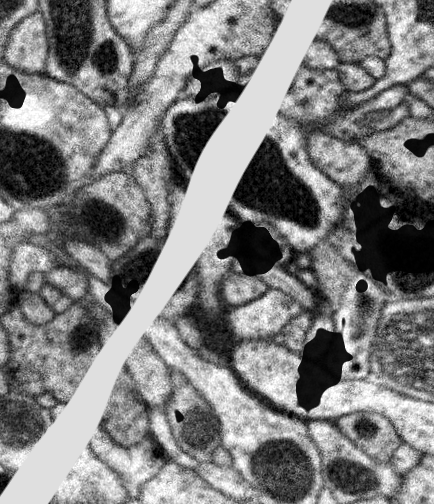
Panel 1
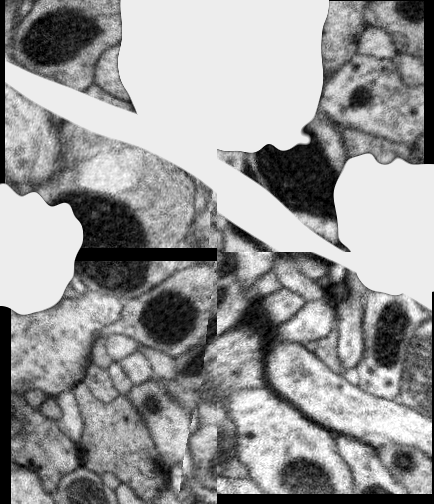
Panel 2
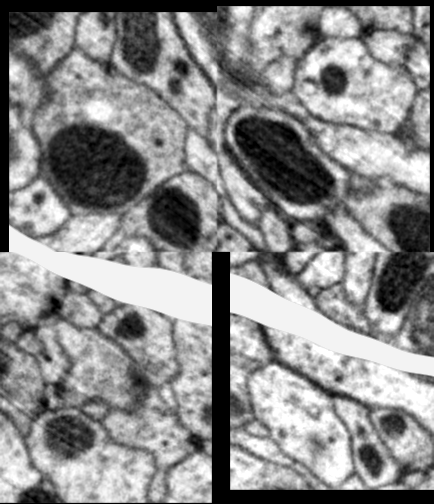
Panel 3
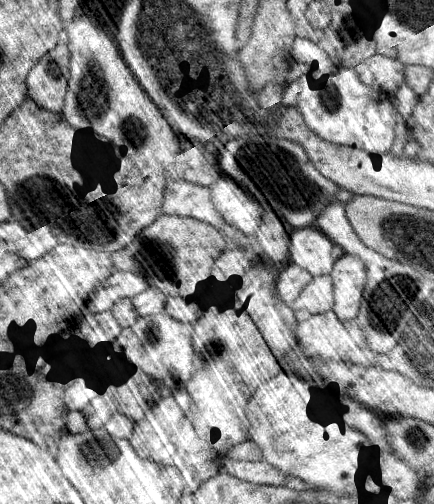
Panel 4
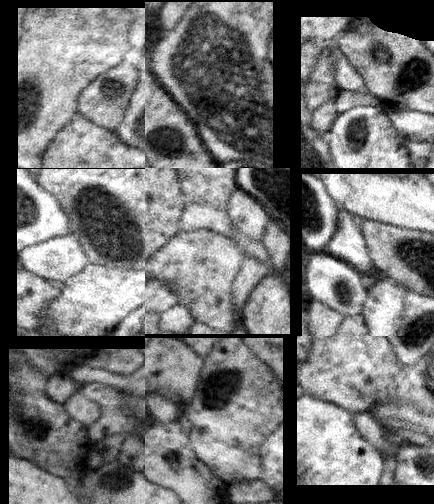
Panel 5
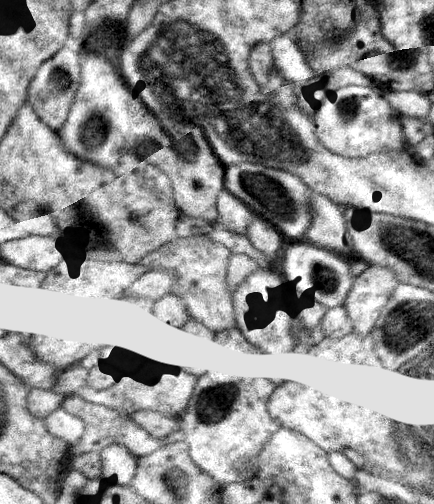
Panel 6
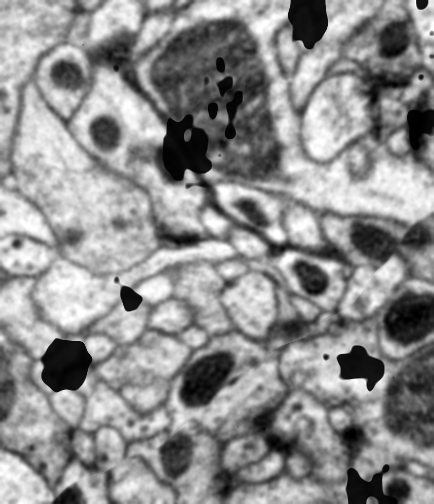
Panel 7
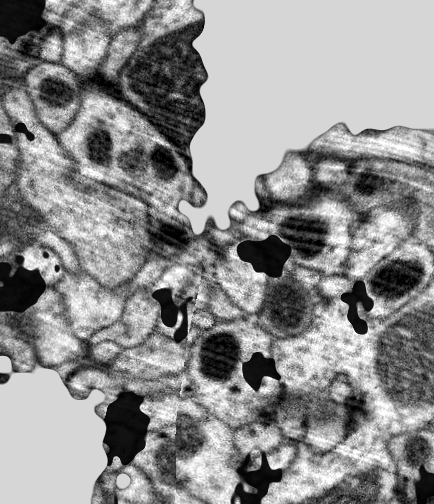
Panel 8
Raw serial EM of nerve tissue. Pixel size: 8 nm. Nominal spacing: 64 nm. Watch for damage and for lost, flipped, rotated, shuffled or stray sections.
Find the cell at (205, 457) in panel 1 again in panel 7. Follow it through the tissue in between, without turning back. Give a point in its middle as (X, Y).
(240, 391)

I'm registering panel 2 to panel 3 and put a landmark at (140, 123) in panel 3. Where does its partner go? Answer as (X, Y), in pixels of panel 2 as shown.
(152, 192)

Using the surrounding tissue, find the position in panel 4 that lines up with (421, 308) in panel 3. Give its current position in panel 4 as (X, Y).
(413, 331)

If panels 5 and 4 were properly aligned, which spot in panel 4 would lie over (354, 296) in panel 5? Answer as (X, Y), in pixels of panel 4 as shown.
(328, 260)

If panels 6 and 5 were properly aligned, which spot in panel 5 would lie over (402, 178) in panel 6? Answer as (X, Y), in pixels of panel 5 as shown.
(407, 188)

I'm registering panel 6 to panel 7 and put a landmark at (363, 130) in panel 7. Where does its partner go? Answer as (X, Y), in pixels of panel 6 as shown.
(386, 134)

